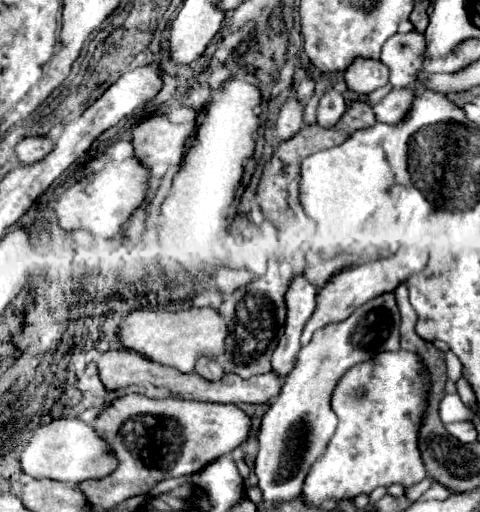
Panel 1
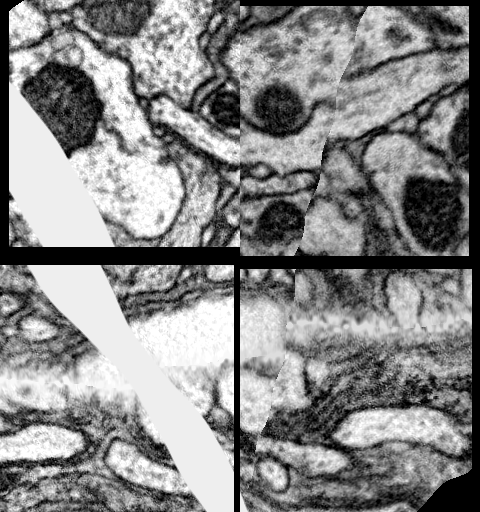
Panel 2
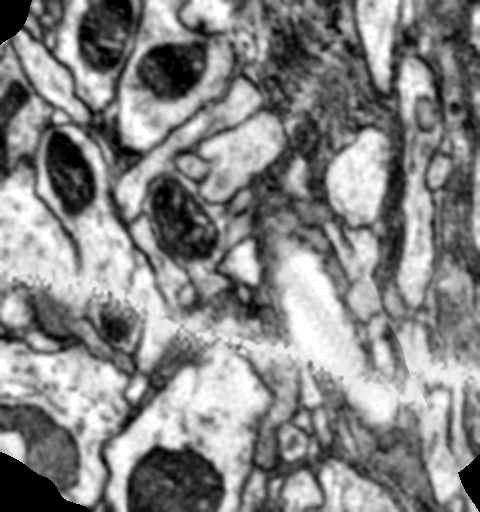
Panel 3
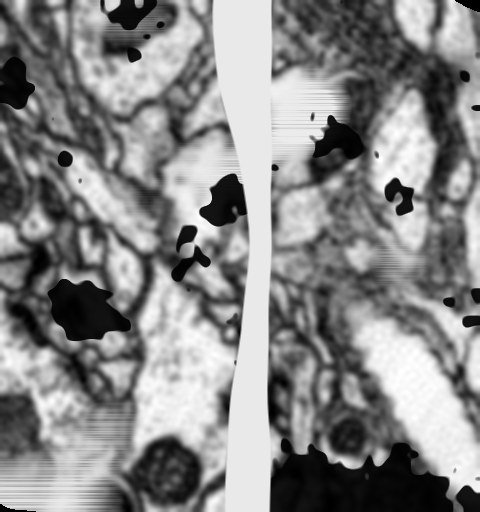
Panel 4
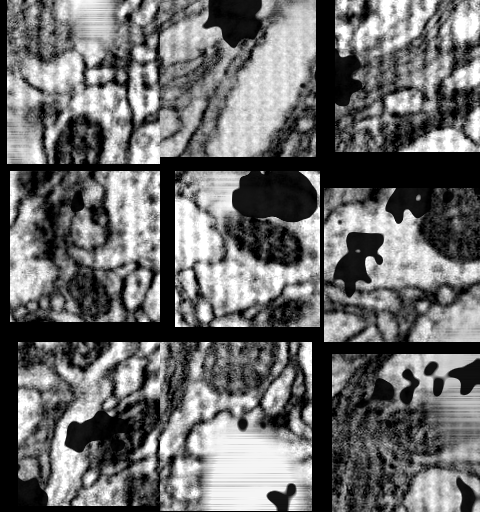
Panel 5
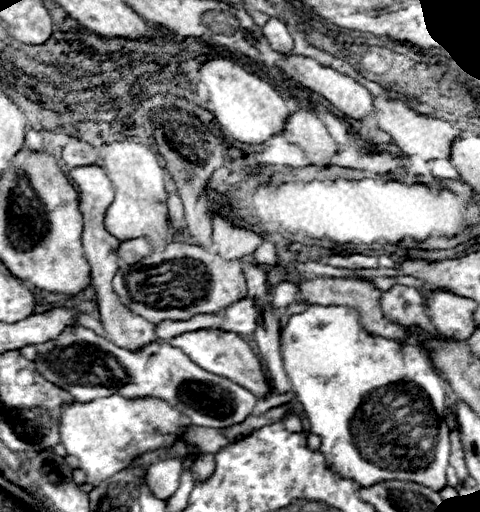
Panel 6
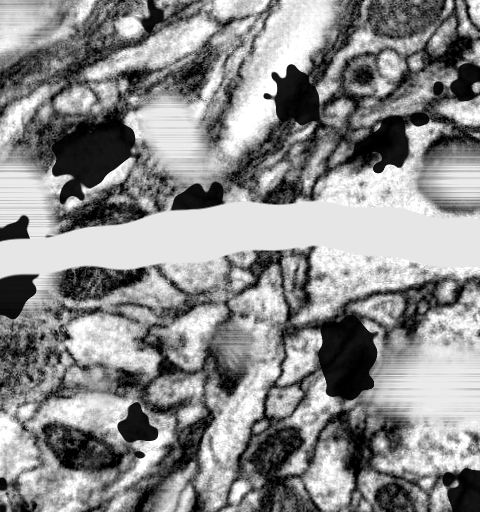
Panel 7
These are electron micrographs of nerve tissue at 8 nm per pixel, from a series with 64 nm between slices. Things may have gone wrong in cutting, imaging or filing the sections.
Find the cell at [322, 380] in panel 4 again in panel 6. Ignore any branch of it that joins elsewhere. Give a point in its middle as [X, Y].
[399, 304]

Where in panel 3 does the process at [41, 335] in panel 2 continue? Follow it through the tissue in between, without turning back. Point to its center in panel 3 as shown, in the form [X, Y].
[310, 398]

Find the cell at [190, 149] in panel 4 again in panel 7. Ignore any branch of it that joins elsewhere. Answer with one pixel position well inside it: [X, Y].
[185, 341]

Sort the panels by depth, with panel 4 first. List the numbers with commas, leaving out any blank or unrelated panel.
4, 7, 5, 6, 3, 1, 2

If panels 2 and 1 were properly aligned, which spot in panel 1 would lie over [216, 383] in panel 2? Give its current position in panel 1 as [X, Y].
[154, 164]

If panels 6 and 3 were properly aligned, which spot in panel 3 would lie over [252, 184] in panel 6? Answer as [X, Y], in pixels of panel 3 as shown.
[309, 248]

